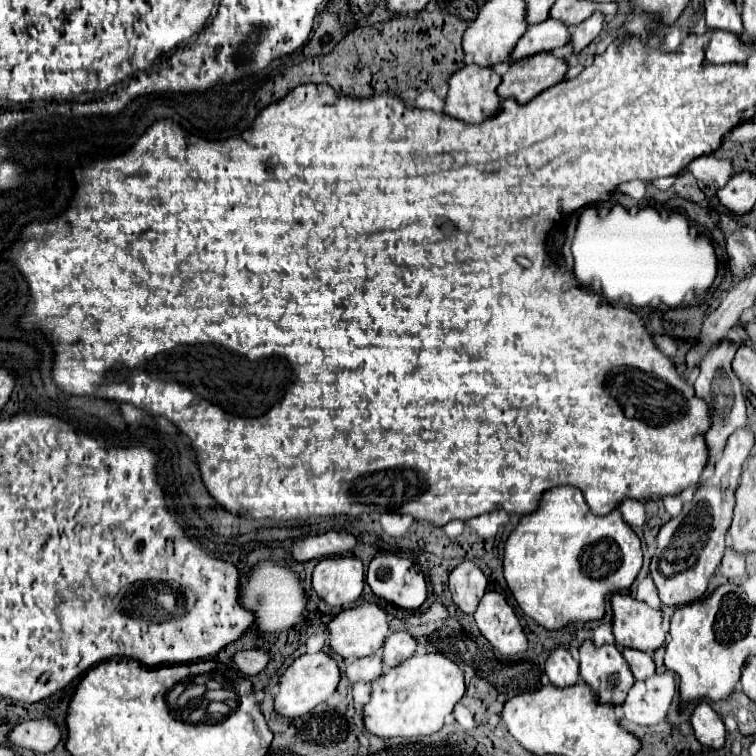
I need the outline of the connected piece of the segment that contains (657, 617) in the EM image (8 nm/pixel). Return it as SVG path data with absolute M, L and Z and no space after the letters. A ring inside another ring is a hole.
M615 594L613 604L613 634L615 642L625 648L653 652L665 642L661 628L661 610L631 598L629 594Z

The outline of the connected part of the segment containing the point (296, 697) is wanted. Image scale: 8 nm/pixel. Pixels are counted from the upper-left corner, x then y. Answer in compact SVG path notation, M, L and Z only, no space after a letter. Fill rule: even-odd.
M325 652L303 654L281 676L279 694L275 696L275 710L285 718L303 716L303 714L311 712L317 704L325 702L337 690L339 680L341 680L341 670L339 670L339 664L333 656L329 656Z

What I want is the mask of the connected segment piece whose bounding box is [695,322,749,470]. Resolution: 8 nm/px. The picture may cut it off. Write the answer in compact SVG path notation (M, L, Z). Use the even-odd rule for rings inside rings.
M743 322L735 324L733 326L733 332L731 336L725 336L725 340L721 340L721 344L713 346L701 360L699 368L701 368L701 374L699 378L695 380L695 394L699 398L703 398L709 408L711 408L711 418L713 418L713 426L709 428L709 432L705 434L705 440L709 444L709 468L713 470L715 466L715 456L719 456L725 448L725 442L727 438L741 426L747 424L747 412L745 412L745 398L743 398L743 392L741 392L741 382L739 378L733 374L731 370L731 362L733 362L733 356L737 352L739 346L745 346L749 344L749 336L743 328Z

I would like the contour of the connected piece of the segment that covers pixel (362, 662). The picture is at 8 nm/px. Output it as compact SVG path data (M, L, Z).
M367 656L367 658L357 658L353 662L347 664L347 678L349 682L373 682L377 680L377 676L381 676L383 672L383 664L381 664L381 656Z

